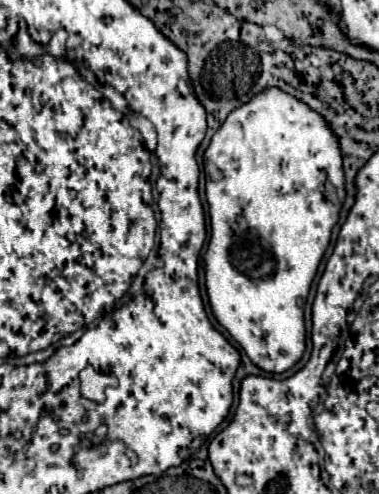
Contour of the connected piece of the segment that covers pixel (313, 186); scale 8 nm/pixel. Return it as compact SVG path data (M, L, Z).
M267 89L247 105L229 113L203 153L211 241L203 255L205 287L215 319L263 371L283 373L305 351L303 301L319 261L329 245L331 229L345 199L345 175L339 143L325 119L281 89Z

